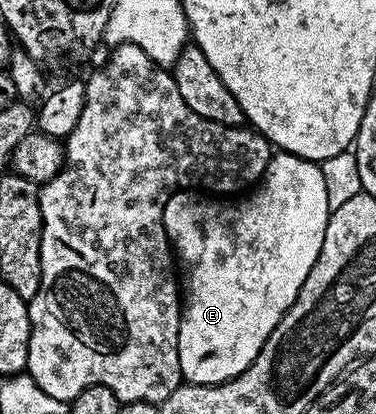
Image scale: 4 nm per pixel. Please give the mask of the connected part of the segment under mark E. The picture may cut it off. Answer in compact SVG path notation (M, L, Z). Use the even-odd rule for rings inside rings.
M272 153L267 171L243 197L224 200L203 192L178 190L165 204L165 232L181 267L181 282L185 287L181 294L177 356L181 360L183 382L193 386L228 382L253 364L273 328L277 328L293 300L297 300L297 292L301 292L301 284L305 284L305 276L309 276L313 264L317 264L321 244L325 244L327 218L332 210L320 163L309 162L296 154Z

